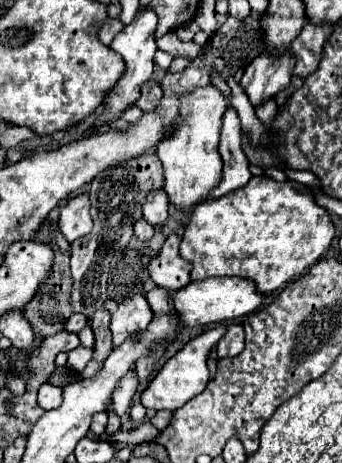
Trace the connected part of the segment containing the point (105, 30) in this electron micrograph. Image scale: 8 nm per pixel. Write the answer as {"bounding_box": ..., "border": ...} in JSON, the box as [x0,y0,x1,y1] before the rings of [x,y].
{"bounding_box":[99,18,123,46],"border":[[[105,18],[103,24],[99,26],[99,42],[109,46],[109,42],[115,38],[117,32],[123,30],[123,24],[119,20],[111,20],[111,18]]]}

